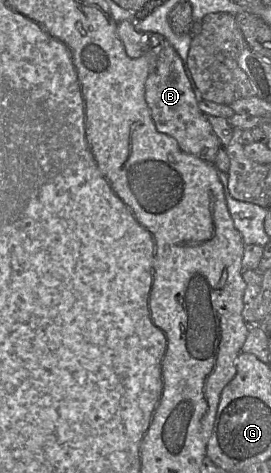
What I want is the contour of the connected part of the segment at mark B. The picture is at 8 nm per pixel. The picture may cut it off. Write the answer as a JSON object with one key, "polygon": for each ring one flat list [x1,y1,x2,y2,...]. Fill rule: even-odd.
{"polygon":[[130,20,117,24,117,34,130,58,139,58,148,51,153,51,157,56,156,70,145,81,145,99,156,129,173,137,184,152,214,164,220,149,220,140,207,116,198,107,198,101,177,51,163,35,155,32,139,32]]}

